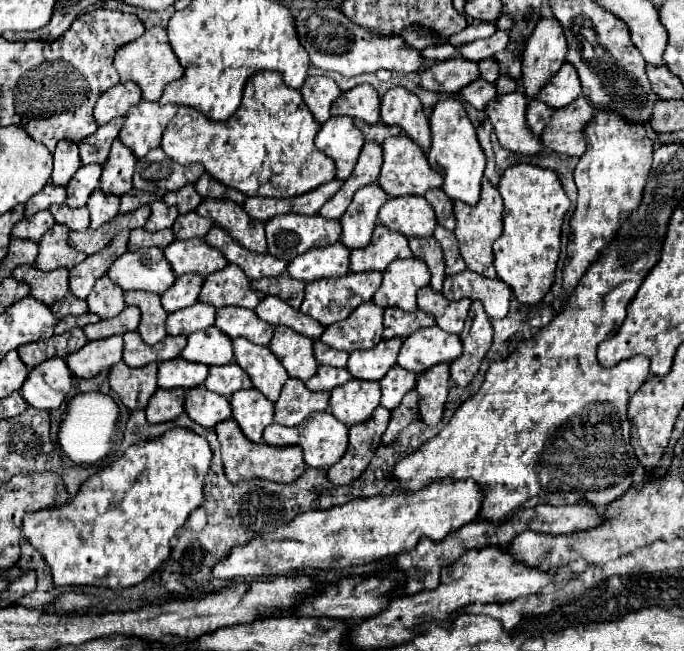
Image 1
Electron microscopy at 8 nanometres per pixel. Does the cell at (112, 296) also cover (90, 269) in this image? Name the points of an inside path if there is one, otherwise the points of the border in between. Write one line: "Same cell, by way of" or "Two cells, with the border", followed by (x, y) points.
Two cells, with the border (86, 300), (86, 297), (92, 292), (92, 289), (94, 288), (96, 281), (100, 279), (100, 277), (107, 275)

